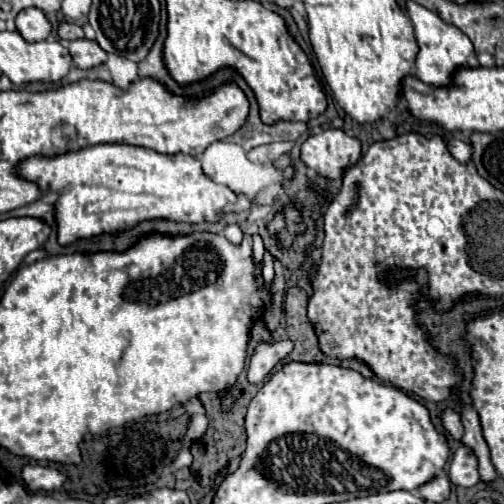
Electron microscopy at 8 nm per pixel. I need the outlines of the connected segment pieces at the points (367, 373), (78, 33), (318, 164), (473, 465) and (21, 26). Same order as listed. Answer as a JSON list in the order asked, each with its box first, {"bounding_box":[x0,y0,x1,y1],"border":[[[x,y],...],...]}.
[{"bounding_box":[339,360,373,378],"border":[[[345,360],[345,362],[339,362],[341,366],[345,366],[345,368],[353,368],[353,370],[357,370],[361,376],[365,376],[365,378],[373,378],[373,372],[361,362],[361,360]]]},{"bounding_box":[59,22,85,42],"border":[[[61,22],[59,24],[59,36],[63,42],[71,42],[71,40],[79,40],[79,38],[85,38],[85,32],[81,26],[77,24],[71,24],[71,22]]]},{"bounding_box":[301,128,361,178],"border":[[[327,128],[311,134],[301,146],[301,160],[327,178],[341,178],[361,158],[361,144],[343,130]]]},{"bounding_box":[449,446,481,488],"border":[[[459,446],[459,450],[455,452],[453,464],[449,468],[449,478],[455,486],[465,486],[465,488],[471,488],[481,480],[477,472],[477,458],[471,454],[467,446]]]},{"bounding_box":[17,8,51,40],"border":[[[25,8],[23,12],[19,12],[17,16],[17,32],[25,38],[25,40],[47,40],[51,34],[51,22],[47,20],[45,12],[39,8]]]}]

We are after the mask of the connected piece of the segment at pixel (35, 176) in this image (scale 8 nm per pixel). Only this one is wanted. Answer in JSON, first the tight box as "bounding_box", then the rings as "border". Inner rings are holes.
{"bounding_box":[19,144,239,246],"border":[[[95,144],[81,148],[77,152],[65,152],[57,156],[31,156],[19,162],[19,176],[33,182],[43,192],[57,194],[53,204],[53,216],[57,222],[57,242],[69,246],[71,242],[83,238],[95,238],[101,234],[121,234],[143,220],[173,220],[187,224],[219,222],[225,214],[223,206],[235,204],[239,194],[229,186],[213,182],[201,168],[201,160],[189,154],[159,154],[149,148],[129,146],[129,144]]]}

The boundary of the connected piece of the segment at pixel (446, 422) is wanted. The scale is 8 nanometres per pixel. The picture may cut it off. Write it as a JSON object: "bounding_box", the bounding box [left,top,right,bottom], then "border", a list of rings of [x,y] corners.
{"bounding_box":[439,408,461,440],"border":[[[445,408],[445,410],[439,414],[439,420],[441,420],[443,428],[451,434],[451,438],[453,438],[453,440],[459,440],[459,436],[461,436],[461,422],[459,422],[457,410]]]}

